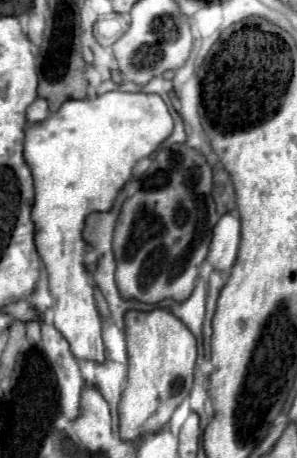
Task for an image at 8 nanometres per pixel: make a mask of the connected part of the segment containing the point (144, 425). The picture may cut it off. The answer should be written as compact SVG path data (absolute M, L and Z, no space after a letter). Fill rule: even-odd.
M156 307L152 311L130 309L126 321L126 349L130 357L128 385L120 401L120 435L134 441L142 433L162 429L174 409L190 393L196 365L196 337L170 309Z

